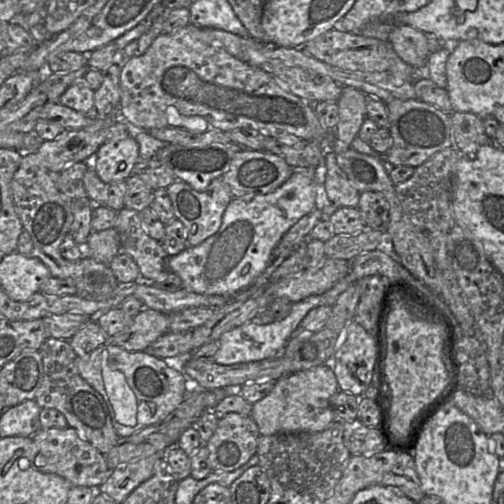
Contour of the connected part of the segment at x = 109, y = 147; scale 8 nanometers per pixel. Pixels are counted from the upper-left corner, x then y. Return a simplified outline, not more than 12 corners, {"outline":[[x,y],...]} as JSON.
{"outline":[[133,135],[103,144],[94,171],[106,184],[126,182],[139,161]]}

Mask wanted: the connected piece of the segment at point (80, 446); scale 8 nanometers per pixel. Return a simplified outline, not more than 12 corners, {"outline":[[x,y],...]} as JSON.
{"outline":[[72,427],[32,439],[47,463],[37,469],[73,486],[100,486],[105,456]]}

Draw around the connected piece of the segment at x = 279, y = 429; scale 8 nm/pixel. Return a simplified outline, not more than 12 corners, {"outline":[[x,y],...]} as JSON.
{"outline":[[325,364],[278,379],[252,405],[262,436],[321,432],[339,390]]}

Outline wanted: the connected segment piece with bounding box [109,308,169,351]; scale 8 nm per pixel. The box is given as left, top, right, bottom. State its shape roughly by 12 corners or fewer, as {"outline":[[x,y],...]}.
{"outline":[[143,308],[109,343],[145,351],[168,331],[168,314]]}

